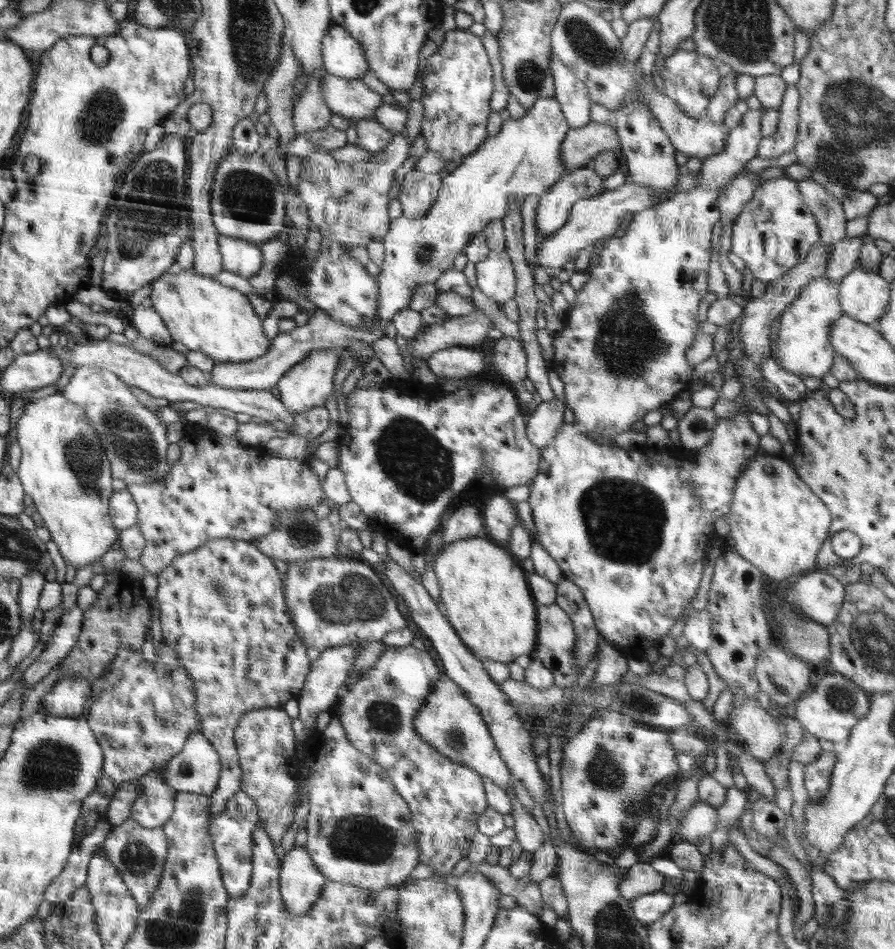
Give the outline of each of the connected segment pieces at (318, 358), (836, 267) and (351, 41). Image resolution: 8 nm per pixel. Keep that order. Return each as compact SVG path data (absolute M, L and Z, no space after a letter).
M334 349L314 350L302 362L293 367L277 382L280 391L279 400L286 406L286 411L302 413L315 407L324 406L332 395L334 374L338 366L338 354Z
M864 232L860 236L844 237L833 245L828 258L828 267L824 271L824 278L828 278L834 284L840 284L844 276L859 265L860 249L867 235L869 235L868 232Z
M331 25L322 39L321 54L328 74L345 79L361 79L369 67L361 44L345 29Z

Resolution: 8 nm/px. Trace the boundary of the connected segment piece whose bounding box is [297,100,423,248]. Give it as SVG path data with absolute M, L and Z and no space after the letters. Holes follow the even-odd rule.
M411 100L407 108L407 123L400 134L393 135L391 143L365 164L360 170L355 163L336 160L329 150L316 149L301 157L300 182L297 189L302 202L308 207L308 218L318 226L323 237L335 238L346 247L366 246L370 241L380 241L391 228L392 218L388 216L388 191L391 189L394 173L409 156L410 146L421 133L423 104ZM339 205L339 214L324 214L326 206Z

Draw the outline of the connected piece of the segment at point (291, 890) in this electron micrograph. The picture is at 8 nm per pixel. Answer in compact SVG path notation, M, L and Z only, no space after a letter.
M294 845L290 852L283 853L281 857L279 889L284 906L290 914L304 916L313 907L315 900L318 900L319 892L328 881L314 866L306 847Z

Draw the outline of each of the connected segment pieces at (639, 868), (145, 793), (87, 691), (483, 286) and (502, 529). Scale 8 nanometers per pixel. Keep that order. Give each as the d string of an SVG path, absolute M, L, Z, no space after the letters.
M637 862L628 870L618 885L619 893L624 899L631 901L645 894L662 891L664 878L666 877L654 870L648 863Z
M168 763L136 780L138 792L130 809L131 818L144 828L164 826L176 810L179 792L165 780Z
M80 677L58 681L44 696L40 708L52 716L78 717L91 696L91 686Z
M490 251L486 260L476 264L476 278L478 290L501 307L515 296L514 266L506 251Z
M496 495L488 500L483 510L484 531L496 545L508 548L510 531L516 524L521 524L518 518L516 502Z

